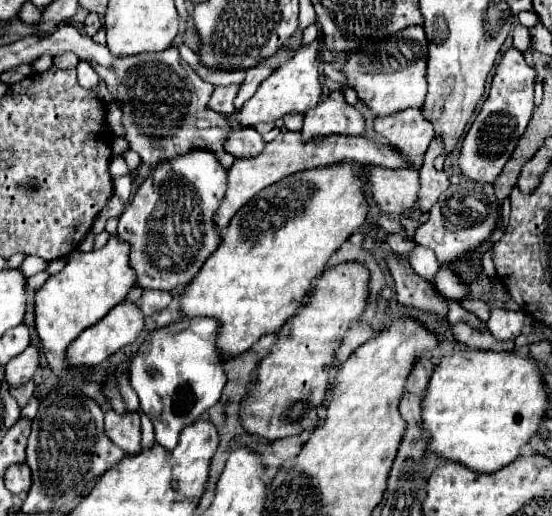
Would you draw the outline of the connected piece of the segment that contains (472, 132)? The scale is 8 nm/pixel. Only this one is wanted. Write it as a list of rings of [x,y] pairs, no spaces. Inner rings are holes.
[[[510,48],[504,52],[500,64],[496,66],[494,78],[490,82],[488,98],[474,118],[472,128],[468,130],[460,158],[458,168],[464,178],[480,184],[492,184],[496,176],[502,172],[504,164],[508,162],[510,154],[514,152],[520,136],[524,134],[532,110],[534,110],[534,76],[536,70],[524,60],[524,54],[516,48]]]

